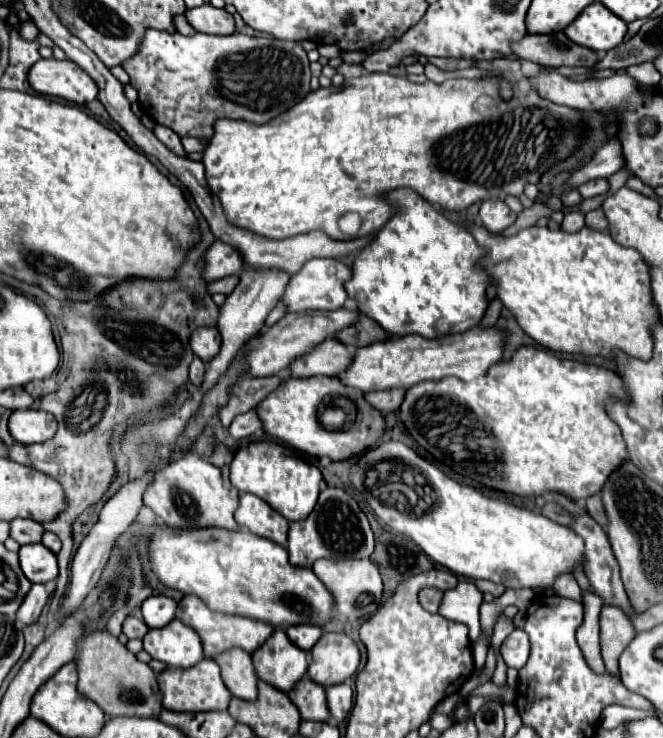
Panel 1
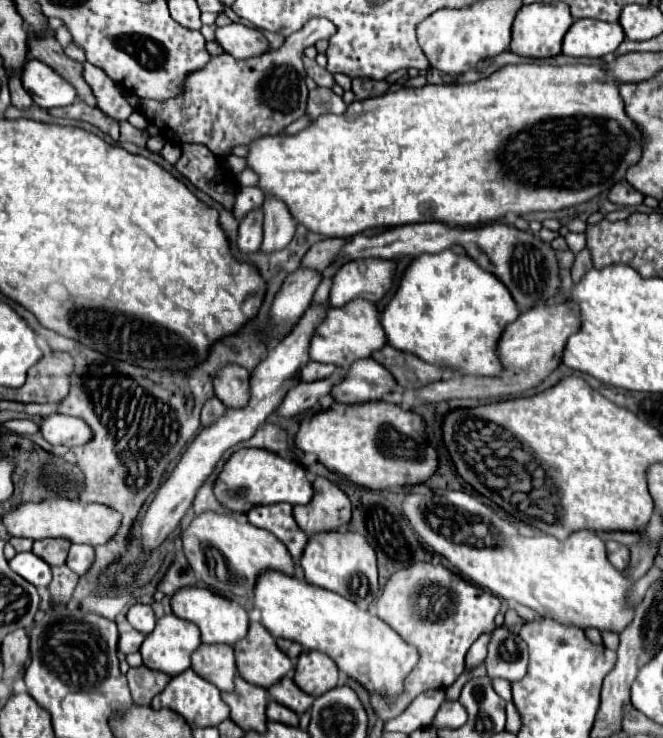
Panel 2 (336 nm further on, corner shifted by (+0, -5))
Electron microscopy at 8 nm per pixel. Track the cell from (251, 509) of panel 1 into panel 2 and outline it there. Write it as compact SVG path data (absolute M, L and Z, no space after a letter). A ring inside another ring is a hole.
M277 503L277 505L265 505L265 507L253 507L247 513L247 519L251 525L267 529L269 533L273 533L291 553L291 557L295 561L301 559L303 549L307 545L307 535L303 535L303 531L299 531L293 515L291 515L291 505L287 503Z

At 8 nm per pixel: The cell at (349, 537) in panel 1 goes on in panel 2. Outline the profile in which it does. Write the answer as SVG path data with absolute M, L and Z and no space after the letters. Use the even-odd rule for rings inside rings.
M317 477L313 483L315 497L309 505L295 505L293 517L307 535L339 531L351 521L349 497L329 479Z

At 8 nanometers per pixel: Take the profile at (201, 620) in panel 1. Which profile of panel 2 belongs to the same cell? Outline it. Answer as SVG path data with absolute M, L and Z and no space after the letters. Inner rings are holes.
M183 587L183 589L179 589L171 597L171 607L179 619L187 619L201 629L201 641L203 643L235 645L237 641L241 641L247 635L247 629L249 629L247 611L237 601L215 595L207 587Z

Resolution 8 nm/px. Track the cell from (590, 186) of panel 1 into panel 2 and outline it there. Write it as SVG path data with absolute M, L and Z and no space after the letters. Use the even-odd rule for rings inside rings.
M621 179L617 185L611 187L611 191L609 191L607 197L609 197L611 203L627 207L627 205L639 205L639 203L643 203L645 195L639 193L639 191L635 191L625 179Z

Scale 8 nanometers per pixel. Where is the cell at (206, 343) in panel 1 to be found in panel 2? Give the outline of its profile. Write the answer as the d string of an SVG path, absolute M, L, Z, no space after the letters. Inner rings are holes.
M227 363L221 367L213 379L215 395L227 407L239 407L239 403L247 403L247 387L249 387L249 371L241 365Z

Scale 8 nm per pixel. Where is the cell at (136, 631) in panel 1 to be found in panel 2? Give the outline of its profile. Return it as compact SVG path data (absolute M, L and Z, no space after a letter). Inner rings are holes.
M135 629L125 631L125 633L119 635L119 651L123 651L125 655L127 653L135 653L135 651L139 651L143 639L145 639L145 635L139 633L139 631L135 631Z

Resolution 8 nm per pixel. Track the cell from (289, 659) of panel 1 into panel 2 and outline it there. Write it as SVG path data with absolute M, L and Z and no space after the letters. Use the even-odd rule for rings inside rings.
M251 623L247 639L235 643L235 659L239 675L265 689L295 669L291 659L279 651L275 637L261 623Z

